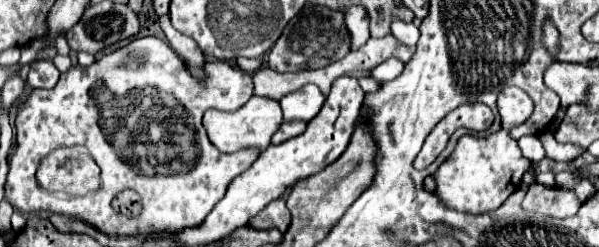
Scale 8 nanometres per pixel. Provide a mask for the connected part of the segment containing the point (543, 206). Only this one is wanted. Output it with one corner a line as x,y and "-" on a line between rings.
532,183
528,187
528,193
524,197
522,207
526,211
534,211
534,213
542,213
542,215
548,215
548,217
564,219
564,217
572,217
574,213
578,213
580,199
576,197
574,191
566,191
558,185
544,187
540,183

